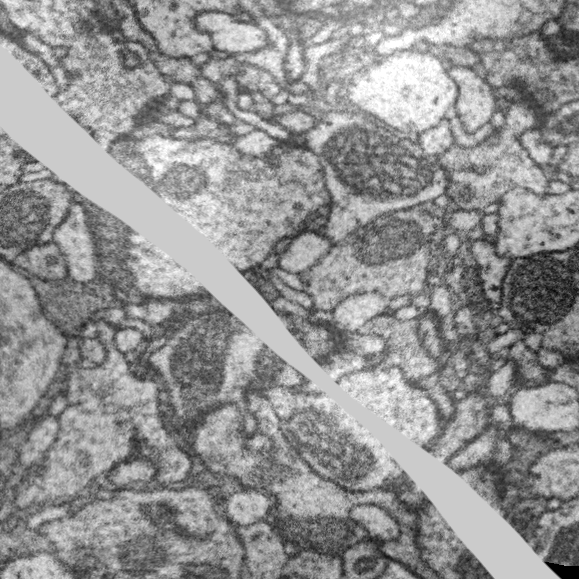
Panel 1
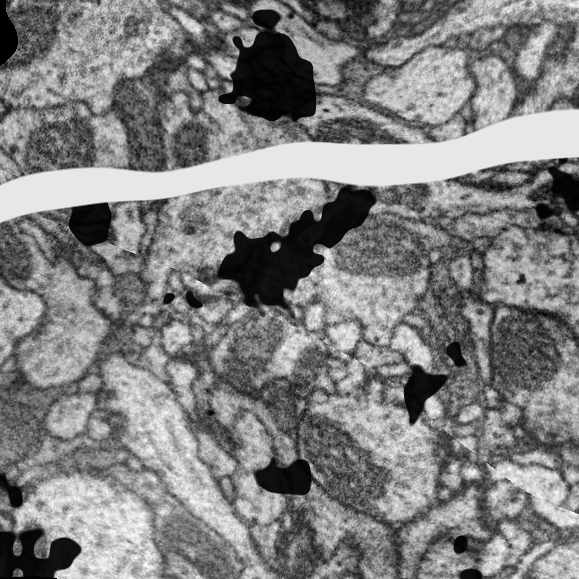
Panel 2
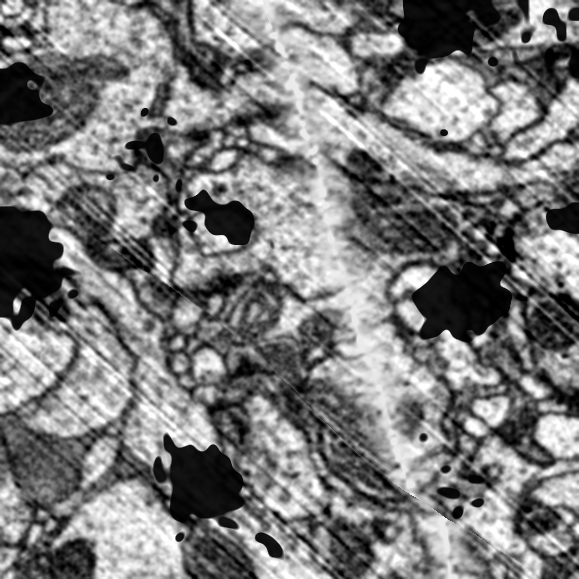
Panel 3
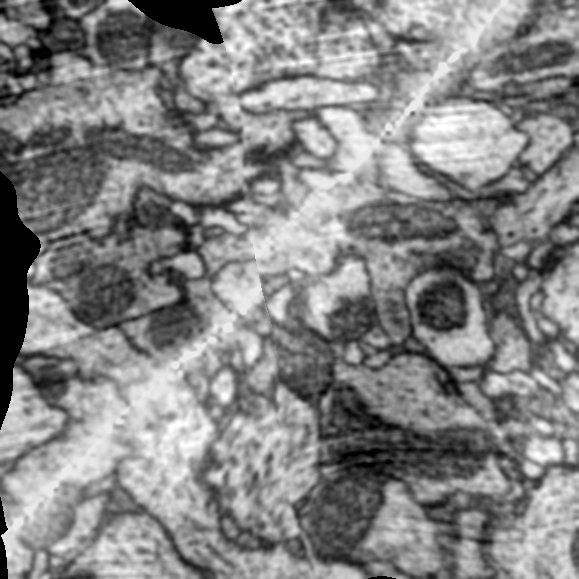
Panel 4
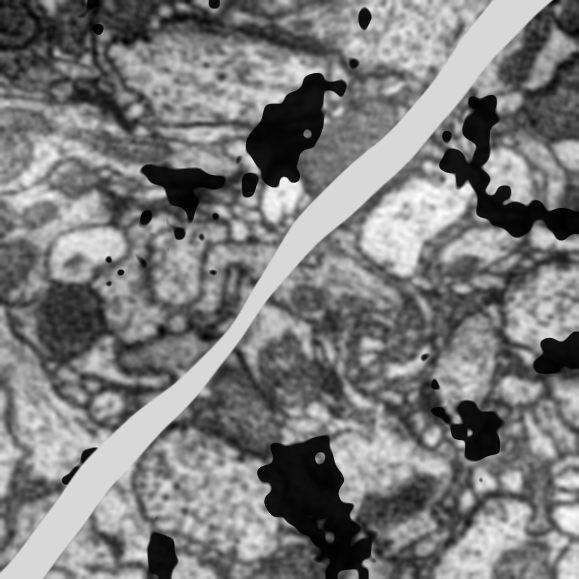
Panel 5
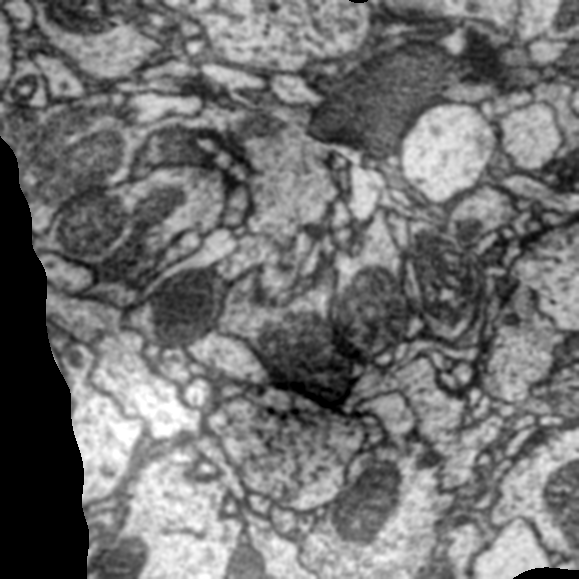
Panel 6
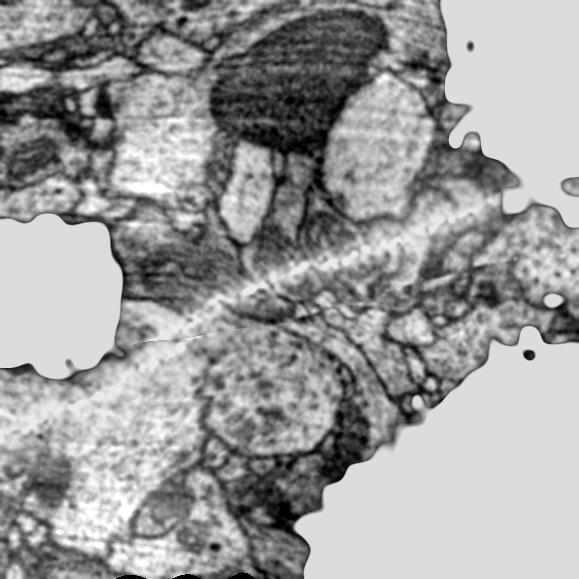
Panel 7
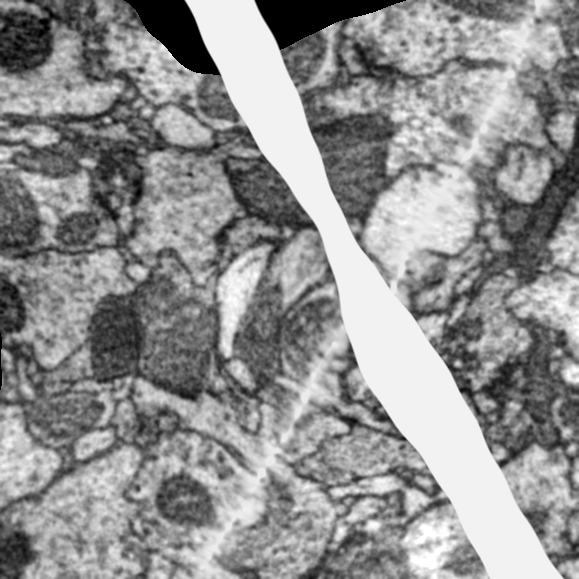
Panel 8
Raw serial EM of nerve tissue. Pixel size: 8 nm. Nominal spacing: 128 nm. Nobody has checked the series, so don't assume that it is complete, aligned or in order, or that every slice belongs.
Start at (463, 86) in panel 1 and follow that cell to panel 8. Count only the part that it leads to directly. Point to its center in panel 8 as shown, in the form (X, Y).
(525, 173)

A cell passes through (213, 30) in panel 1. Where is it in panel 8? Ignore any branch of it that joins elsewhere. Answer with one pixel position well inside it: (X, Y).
(237, 287)

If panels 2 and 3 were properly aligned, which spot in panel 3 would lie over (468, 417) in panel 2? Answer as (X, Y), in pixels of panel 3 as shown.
(500, 379)

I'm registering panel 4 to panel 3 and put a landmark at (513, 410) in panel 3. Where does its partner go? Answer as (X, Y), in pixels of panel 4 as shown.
(571, 453)

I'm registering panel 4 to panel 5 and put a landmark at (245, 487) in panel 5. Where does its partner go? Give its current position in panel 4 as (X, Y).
(299, 420)

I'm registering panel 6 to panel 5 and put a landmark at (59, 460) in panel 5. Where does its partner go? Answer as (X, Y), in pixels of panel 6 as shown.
(170, 435)

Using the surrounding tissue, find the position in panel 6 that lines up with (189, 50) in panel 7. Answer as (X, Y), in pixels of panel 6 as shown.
(282, 69)

